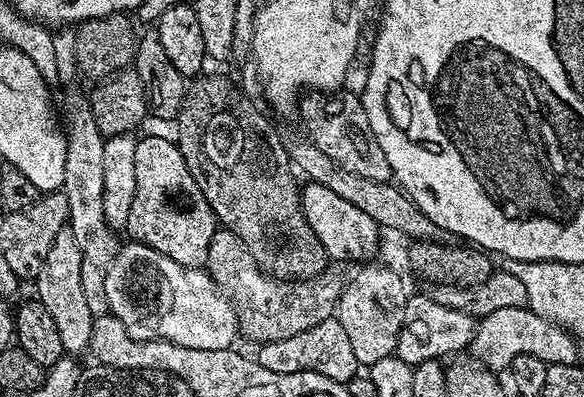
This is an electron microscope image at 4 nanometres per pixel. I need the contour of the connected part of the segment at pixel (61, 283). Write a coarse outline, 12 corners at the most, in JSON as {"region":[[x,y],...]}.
{"region":[[70,228],[52,239],[37,300],[65,352],[86,353],[94,322]]}

